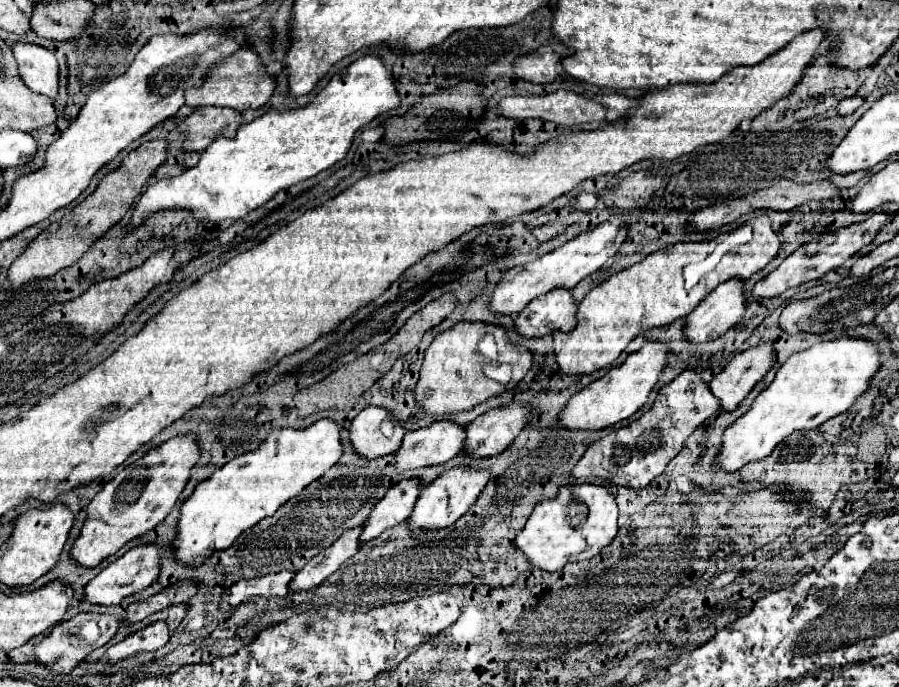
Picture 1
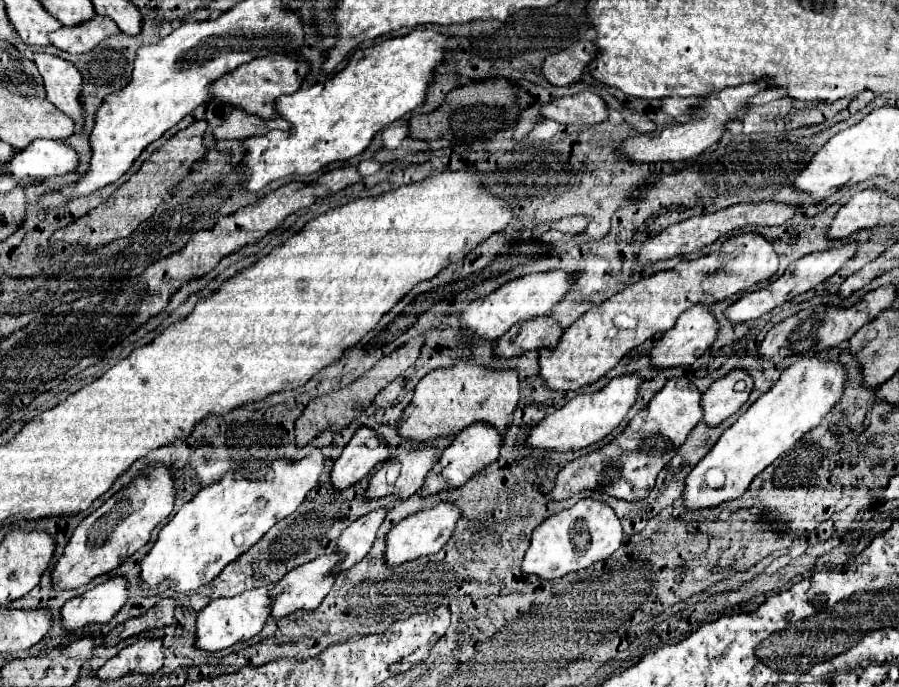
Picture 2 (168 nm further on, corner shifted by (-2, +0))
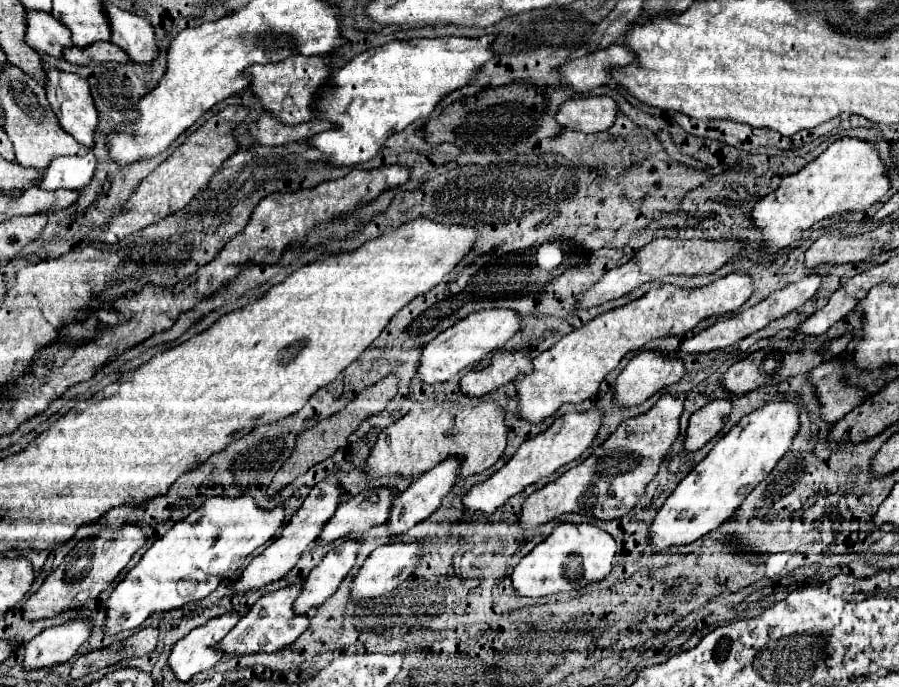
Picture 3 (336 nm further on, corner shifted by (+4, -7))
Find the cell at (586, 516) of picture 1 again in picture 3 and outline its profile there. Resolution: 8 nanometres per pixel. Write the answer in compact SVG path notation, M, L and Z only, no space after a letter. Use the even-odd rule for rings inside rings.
M556 524L554 532L526 554L512 572L512 586L516 596L540 598L556 592L580 590L590 582L604 580L614 562L614 538L594 524Z

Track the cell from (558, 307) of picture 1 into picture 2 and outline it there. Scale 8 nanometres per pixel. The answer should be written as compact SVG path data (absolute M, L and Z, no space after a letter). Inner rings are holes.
M550 315L532 317L528 321L516 323L512 329L508 329L508 333L504 333L498 339L496 355L512 357L512 355L520 355L528 349L554 347L554 345L558 345L562 333L564 331L554 317L550 317Z

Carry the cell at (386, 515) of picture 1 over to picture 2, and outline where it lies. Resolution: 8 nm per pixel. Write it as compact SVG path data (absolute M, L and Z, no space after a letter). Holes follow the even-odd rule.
M376 509L366 513L364 517L356 519L348 529L342 531L340 539L338 539L338 551L346 553L344 561L338 563L336 573L340 571L348 571L354 563L358 563L360 559L364 559L376 539L376 531L382 525L382 521L386 519L388 509Z

